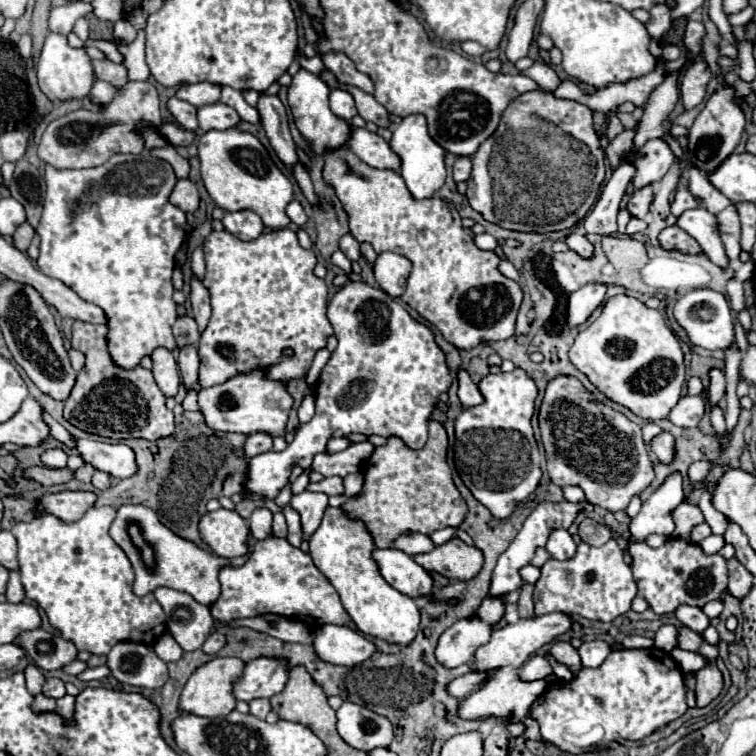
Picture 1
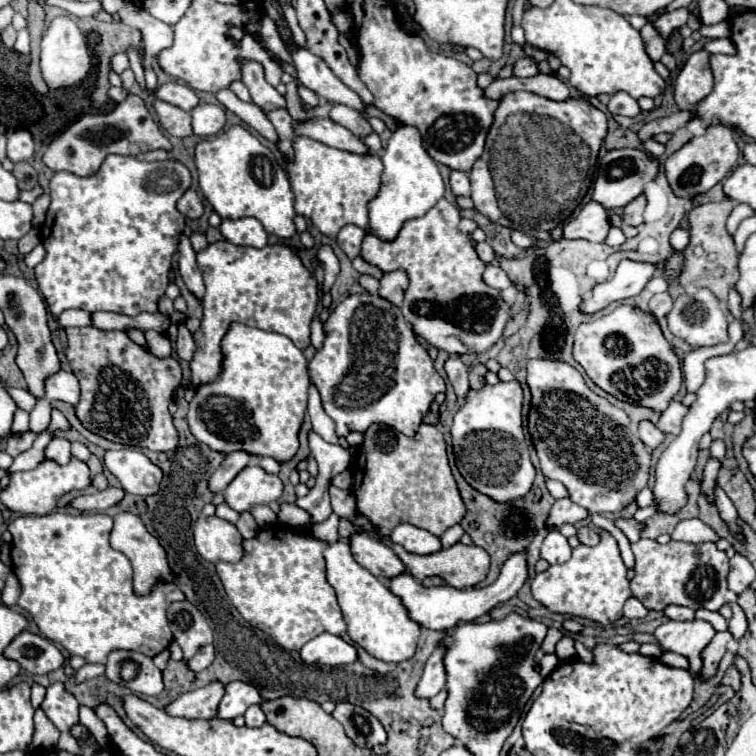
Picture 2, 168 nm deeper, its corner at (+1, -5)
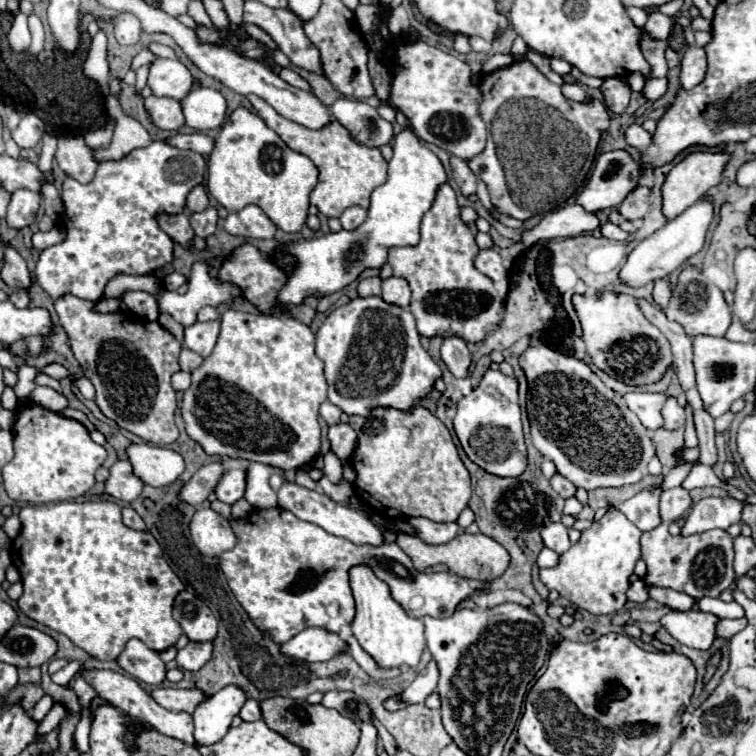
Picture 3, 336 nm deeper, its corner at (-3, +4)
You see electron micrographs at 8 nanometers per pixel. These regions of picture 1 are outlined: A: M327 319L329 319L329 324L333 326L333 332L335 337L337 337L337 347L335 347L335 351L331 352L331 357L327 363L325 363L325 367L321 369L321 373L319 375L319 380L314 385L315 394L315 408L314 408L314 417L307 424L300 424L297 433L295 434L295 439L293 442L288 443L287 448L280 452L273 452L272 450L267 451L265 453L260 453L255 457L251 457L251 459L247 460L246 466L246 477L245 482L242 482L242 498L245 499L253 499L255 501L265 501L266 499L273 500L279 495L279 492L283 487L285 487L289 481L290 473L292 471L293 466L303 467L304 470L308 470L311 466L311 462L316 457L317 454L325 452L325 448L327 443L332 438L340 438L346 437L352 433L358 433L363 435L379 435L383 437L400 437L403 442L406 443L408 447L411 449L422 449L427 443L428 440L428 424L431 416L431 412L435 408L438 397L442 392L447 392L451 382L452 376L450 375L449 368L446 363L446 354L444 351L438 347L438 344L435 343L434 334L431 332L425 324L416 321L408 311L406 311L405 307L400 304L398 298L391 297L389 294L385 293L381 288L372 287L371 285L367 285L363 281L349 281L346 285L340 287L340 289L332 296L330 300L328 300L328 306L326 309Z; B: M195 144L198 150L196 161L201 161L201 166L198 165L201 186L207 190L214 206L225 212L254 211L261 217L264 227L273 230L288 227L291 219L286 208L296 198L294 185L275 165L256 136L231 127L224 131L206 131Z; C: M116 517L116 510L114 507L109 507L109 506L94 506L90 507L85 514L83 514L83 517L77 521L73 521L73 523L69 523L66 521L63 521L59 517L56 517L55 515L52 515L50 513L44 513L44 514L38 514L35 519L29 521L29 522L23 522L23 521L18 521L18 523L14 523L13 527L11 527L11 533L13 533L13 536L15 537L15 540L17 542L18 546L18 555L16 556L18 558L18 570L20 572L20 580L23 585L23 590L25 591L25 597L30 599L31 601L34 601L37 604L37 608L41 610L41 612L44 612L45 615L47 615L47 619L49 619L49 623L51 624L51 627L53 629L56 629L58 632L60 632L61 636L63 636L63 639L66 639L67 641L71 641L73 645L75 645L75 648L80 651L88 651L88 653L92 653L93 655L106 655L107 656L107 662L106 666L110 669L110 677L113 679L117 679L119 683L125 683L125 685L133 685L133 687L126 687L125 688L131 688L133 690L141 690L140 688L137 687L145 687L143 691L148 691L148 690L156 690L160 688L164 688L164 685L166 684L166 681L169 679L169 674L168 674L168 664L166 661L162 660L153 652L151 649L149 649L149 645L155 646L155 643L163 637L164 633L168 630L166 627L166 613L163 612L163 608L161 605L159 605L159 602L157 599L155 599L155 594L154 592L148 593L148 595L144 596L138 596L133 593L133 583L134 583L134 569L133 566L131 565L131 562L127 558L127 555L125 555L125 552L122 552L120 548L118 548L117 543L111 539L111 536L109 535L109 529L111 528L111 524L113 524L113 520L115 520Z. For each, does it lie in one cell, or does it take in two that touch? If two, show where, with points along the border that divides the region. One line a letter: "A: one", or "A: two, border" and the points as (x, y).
A: one
B: one
C: two, border (147, 646), (140, 642), (125, 640), (117, 642), (107, 655)

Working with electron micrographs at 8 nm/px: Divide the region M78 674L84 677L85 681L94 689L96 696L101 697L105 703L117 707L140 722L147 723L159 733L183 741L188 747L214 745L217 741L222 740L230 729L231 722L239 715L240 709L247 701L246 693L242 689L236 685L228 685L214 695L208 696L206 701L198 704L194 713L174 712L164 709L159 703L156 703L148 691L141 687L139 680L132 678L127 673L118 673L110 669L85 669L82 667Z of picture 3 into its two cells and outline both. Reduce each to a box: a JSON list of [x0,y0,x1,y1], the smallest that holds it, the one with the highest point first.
[[78,667,195,747],[191,685,247,747]]

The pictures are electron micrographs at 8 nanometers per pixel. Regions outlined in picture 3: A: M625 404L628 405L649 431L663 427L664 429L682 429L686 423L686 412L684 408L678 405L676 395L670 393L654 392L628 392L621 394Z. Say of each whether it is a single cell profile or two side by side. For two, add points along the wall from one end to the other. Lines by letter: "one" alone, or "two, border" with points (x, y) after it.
A: two, border (670, 394), (660, 409), (663, 426)

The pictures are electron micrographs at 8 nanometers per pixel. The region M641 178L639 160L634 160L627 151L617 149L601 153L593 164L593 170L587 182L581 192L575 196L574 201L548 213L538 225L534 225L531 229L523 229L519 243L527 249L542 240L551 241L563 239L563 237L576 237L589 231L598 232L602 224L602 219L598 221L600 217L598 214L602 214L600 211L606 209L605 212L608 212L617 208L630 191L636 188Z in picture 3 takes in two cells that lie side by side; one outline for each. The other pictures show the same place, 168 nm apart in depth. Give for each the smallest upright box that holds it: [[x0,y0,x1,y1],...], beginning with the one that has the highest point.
[[574,149,641,214],[519,202,602,249]]

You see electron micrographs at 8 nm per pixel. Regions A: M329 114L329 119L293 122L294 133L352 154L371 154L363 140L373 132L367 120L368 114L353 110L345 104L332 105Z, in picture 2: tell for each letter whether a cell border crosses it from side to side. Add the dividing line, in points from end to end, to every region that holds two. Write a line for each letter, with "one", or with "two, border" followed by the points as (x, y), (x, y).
A: two, border (328, 119), (347, 127), (356, 136), (362, 138)

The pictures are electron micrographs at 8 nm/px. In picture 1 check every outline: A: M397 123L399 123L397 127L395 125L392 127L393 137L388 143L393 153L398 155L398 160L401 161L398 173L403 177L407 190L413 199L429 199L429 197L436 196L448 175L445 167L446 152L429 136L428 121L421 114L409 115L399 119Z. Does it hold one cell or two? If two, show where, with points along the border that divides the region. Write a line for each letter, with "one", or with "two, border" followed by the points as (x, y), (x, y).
A: one

